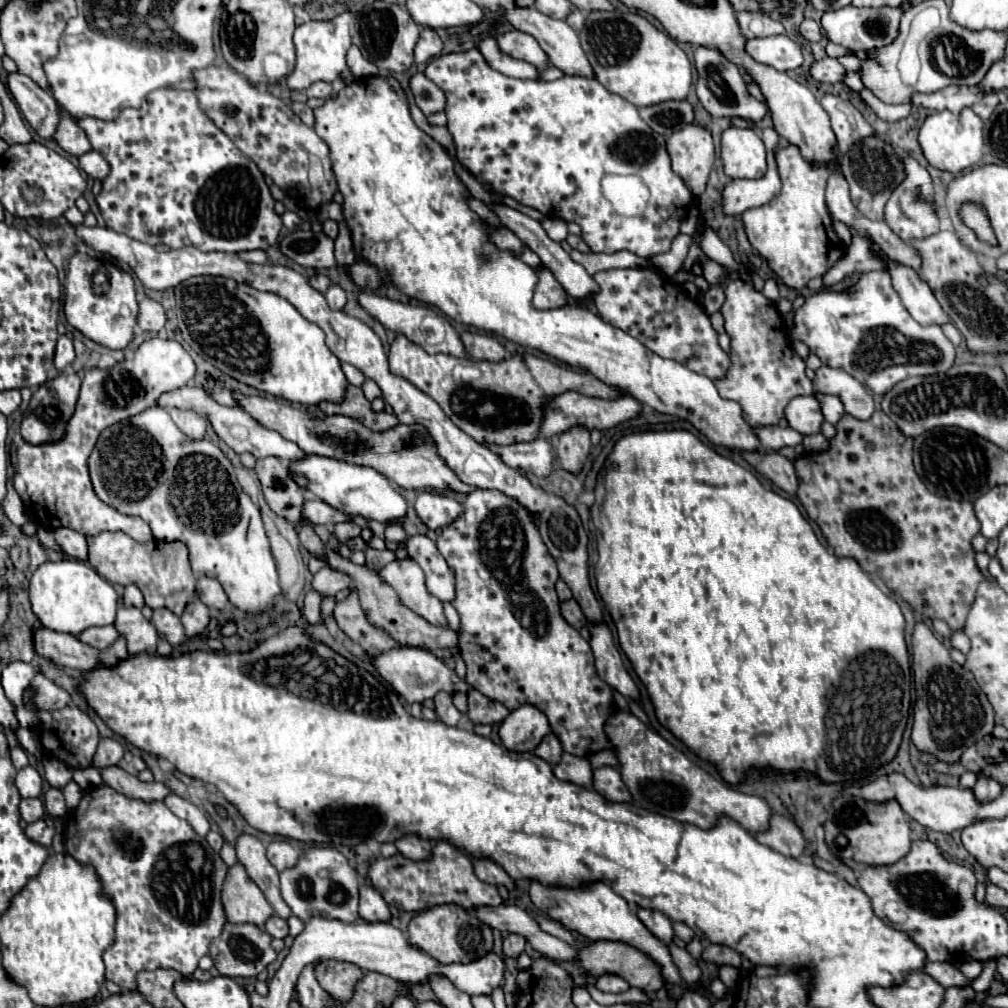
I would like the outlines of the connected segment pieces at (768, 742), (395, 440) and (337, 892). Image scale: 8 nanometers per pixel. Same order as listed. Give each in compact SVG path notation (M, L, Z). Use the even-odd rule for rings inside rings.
M673 429L673 431L641 431L641 433L631 433L631 435L625 435L621 437L613 451L609 453L603 469L599 471L597 475L597 485L595 485L595 503L591 507L591 521L595 525L595 537L597 537L597 553L599 553L599 561L595 565L595 579L597 579L597 591L607 607L607 611L611 613L613 621L615 621L615 627L617 627L617 635L619 635L619 645L621 649L625 651L625 655L629 657L635 673L641 675L641 681L643 685L647 687L649 691L649 697L655 705L655 713L657 713L657 719L661 725L665 725L673 735L677 735L691 751L695 751L699 757L707 759L707 761L713 761L717 767L719 767L719 773L721 777L727 781L727 783L739 783L741 775L751 769L751 767L773 767L773 769L779 769L779 771L811 771L815 773L819 779L827 781L827 783L843 783L843 785L863 785L867 783L873 773L889 763L895 755L897 755L897 749L899 749L899 743L901 743L901 735L905 731L905 725L907 725L907 717L909 717L909 705L911 705L911 689L909 689L909 655L907 655L907 645L905 645L905 619L903 619L903 613L897 605L897 601L893 601L891 597L887 597L871 579L869 575L859 567L859 563L855 559L839 559L835 555L829 553L829 549L825 549L819 539L815 537L811 525L807 523L807 519L801 515L799 507L781 497L779 493L776 493L771 488L763 487L763 483L757 477L755 473L743 467L739 467L737 463L733 463L731 459L725 459L721 457L719 453L715 453L711 447L703 445L693 433L685 431L685 429Z
M235 393L235 399L241 403L241 407L257 419L263 427L275 429L281 437L297 443L307 455L323 455L331 459L341 459L347 463L373 467L393 483L397 483L403 489L453 489L459 493L471 493L473 487L459 481L459 477L447 467L447 463L437 455L435 443L427 435L427 429L423 425L407 427L407 433L373 433L353 417L339 417L329 415L323 419L309 417L307 413L293 409L289 405L277 403L267 397L247 397Z
M311 847L305 855L299 857L297 865L291 869L283 869L281 877L281 895L291 907L291 911L301 919L309 919L313 915L341 919L347 923L357 921L357 901L359 901L359 875L349 865L345 855L341 855L333 847ZM319 871L327 871L327 877L321 877Z

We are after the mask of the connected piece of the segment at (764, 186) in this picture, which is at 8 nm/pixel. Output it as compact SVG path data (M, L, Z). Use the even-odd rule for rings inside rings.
M765 129L761 135L767 147L767 173L761 179L731 179L723 189L723 213L725 215L741 215L751 207L765 205L781 191L781 181L775 165L775 149L779 143L779 135L775 129Z

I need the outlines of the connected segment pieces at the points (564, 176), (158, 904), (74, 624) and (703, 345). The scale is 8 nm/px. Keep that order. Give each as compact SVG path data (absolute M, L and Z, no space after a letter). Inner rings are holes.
M477 49L435 57L427 65L425 77L441 87L447 97L447 127L455 139L459 163L479 181L491 183L499 195L509 195L543 215L577 223L583 229L583 241L593 253L615 253L625 249L643 259L651 259L671 249L671 241L679 233L679 225L693 203L693 193L685 181L673 173L663 135L647 127L635 105L607 91L597 79L565 75L551 83L539 83L501 75L485 63ZM609 171L643 177L651 189L651 199L643 215L621 217L613 211L611 203L603 199L601 177Z
M101 785L101 787L95 787L91 791L85 791L83 793L83 799L81 799L81 807L77 807L73 811L73 827L71 827L71 833L69 833L69 839L65 841L67 845L67 851L81 863L85 865L95 865L101 881L103 881L103 887L105 887L105 893L111 901L115 901L115 907L117 907L117 925L115 925L115 943L111 949L105 951L103 955L103 961L105 961L105 977L113 983L117 983L123 991L131 991L137 987L137 973L139 971L155 971L155 969L175 969L179 971L181 975L191 975L197 965L199 965L199 959L203 955L209 953L209 943L221 933L223 925L225 925L225 911L223 911L223 905L221 905L221 885L223 885L223 879L227 875L227 865L223 863L223 859L219 857L219 853L215 853L209 845L207 845L207 839L205 837L199 837L191 825L187 825L187 821L175 817L165 805L163 801L151 801L151 803L145 803L145 801L139 801L139 799L129 799L117 791L113 791L111 787L107 785Z
M63 559L45 561L37 567L29 585L29 599L33 613L39 617L43 627L59 633L79 635L93 625L113 625L119 595L113 585L103 579L87 561Z
M641 267L609 269L595 273L593 281L599 285L599 293L593 295L593 303L605 323L623 329L657 355L675 359L713 381L721 379L731 367L731 357L719 347L719 335L715 333L709 315L683 291L681 285L665 279L659 271Z

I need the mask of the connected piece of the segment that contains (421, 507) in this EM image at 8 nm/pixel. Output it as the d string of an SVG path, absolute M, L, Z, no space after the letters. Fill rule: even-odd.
M423 491L415 501L415 511L429 529L441 529L455 521L463 513L463 507L447 495Z

